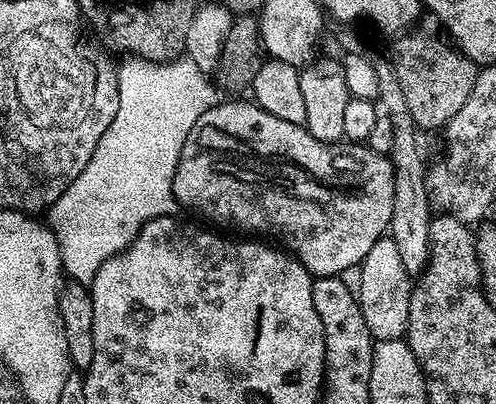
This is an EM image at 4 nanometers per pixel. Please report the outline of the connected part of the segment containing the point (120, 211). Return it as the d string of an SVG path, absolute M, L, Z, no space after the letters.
M180 55L174 61L160 62L147 61L143 57L127 57L124 62L117 69L119 102L117 115L113 115L113 123L109 123L105 135L101 135L101 143L97 143L93 159L89 159L85 171L81 171L77 179L69 183L67 190L49 209L49 224L59 241L64 274L74 284L84 287L90 286L101 263L131 244L142 225L158 217L170 217L176 212L173 175L179 162L181 147L185 147L185 139L189 131L193 131L197 119L201 119L205 111L221 101L220 90L207 82L210 81L208 74L200 71L197 63L193 63L186 55Z

